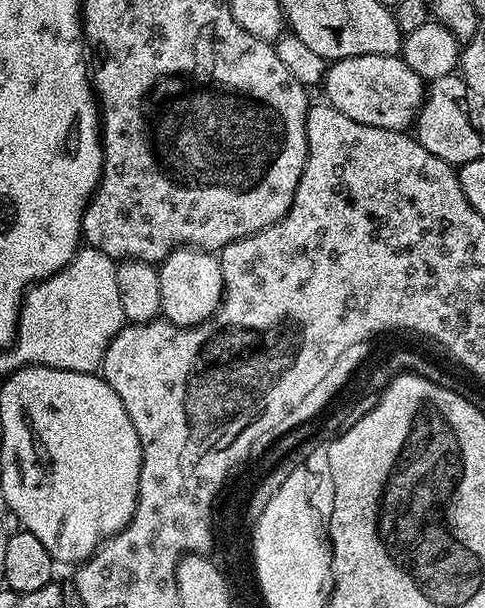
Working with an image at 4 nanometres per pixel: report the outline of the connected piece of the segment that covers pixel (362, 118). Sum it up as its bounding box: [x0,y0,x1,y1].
[325,54,427,131]

